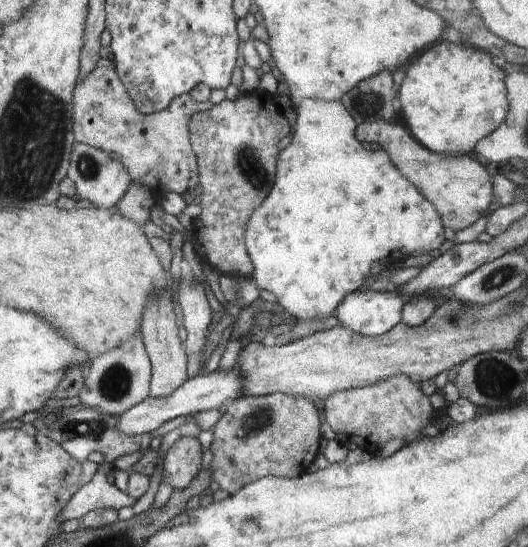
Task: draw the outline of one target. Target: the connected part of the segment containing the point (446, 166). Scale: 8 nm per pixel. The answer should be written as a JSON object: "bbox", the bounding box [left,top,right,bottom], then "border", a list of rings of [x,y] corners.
{"bbox":[357,121,492,232],"border":[[[390,121],[358,124],[357,136],[362,143],[382,145],[392,165],[412,185],[417,186],[428,201],[442,209],[442,217],[446,217],[446,229],[450,227],[455,232],[466,229],[478,219],[478,215],[486,213],[486,209],[492,205],[492,177],[476,159],[472,159],[472,155],[434,153],[433,150],[426,149],[426,146],[418,145],[418,141],[402,125]]]}

